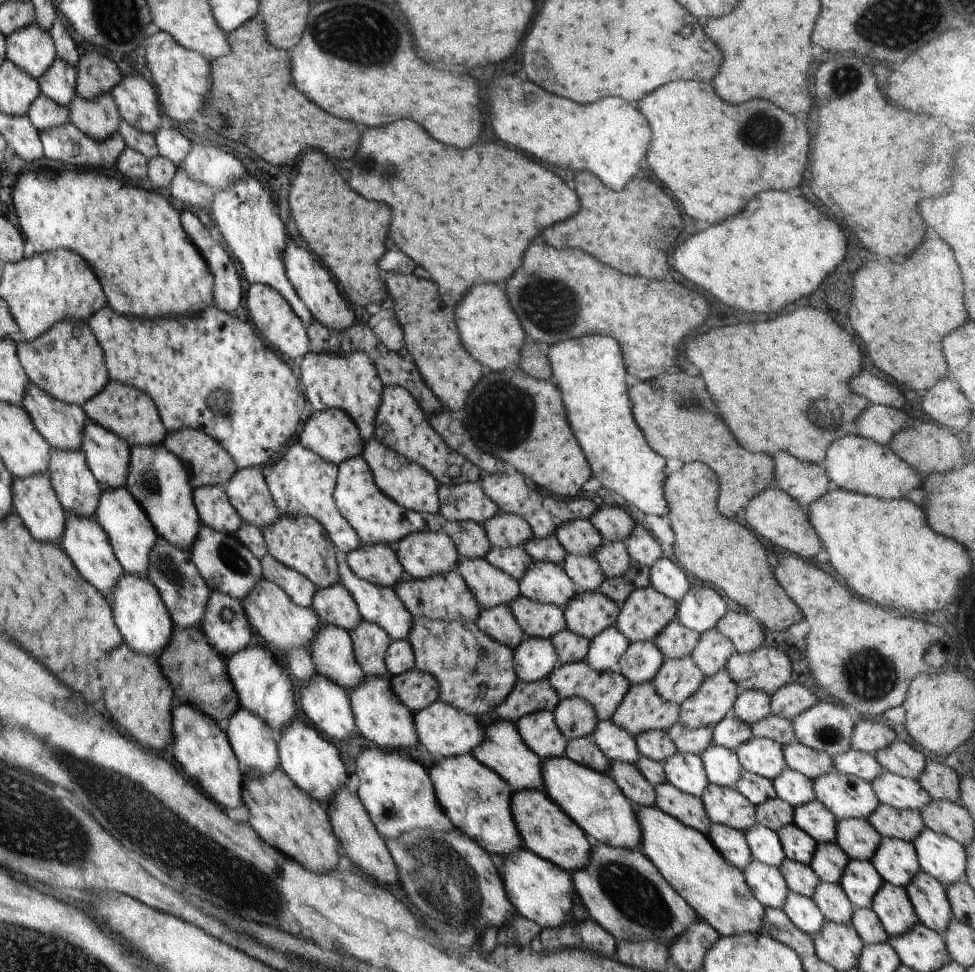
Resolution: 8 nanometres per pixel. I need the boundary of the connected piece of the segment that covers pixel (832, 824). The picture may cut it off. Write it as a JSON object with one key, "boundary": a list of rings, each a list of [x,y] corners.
{"boundary":[[[817,799],[793,808],[793,825],[808,834],[817,844],[836,843],[838,820]]]}

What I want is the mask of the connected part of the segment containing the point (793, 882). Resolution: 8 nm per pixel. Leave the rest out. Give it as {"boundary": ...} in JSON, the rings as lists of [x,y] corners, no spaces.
{"boundary":[[[786,857],[779,870],[784,876],[789,892],[813,899],[814,892],[820,881],[809,865],[794,862]]]}

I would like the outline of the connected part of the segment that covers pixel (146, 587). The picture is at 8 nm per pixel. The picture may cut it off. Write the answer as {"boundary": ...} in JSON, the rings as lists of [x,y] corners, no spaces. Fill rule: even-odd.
{"boundary":[[[126,572],[111,596],[116,606],[116,627],[124,636],[126,646],[138,654],[158,658],[164,652],[164,648],[168,646],[174,634],[175,625],[154,584],[150,583],[147,578],[140,578],[140,576]]]}

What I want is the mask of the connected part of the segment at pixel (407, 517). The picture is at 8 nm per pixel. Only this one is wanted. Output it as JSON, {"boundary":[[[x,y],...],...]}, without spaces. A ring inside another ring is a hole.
{"boundary":[[[362,456],[350,458],[339,465],[333,496],[340,515],[358,534],[361,545],[386,544],[386,546],[395,547],[408,534],[427,530],[422,514],[406,511],[378,490],[374,484],[370,468]]]}

